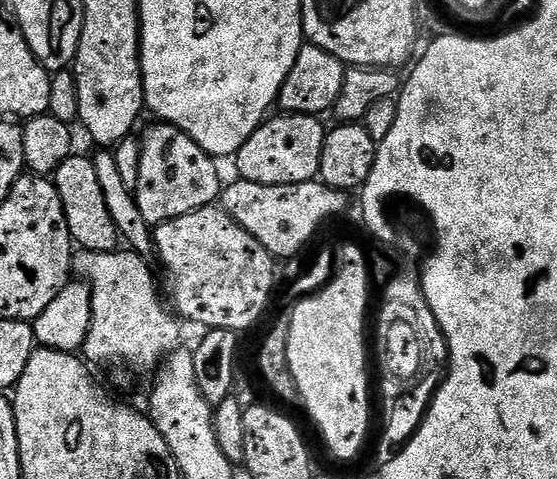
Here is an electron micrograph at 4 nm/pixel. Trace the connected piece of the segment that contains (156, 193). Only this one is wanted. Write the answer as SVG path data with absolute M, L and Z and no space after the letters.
M155 123L147 134L142 134L141 167L133 192L147 224L162 225L164 221L214 206L221 197L219 169L215 165L218 165L216 158L197 147L176 125Z

